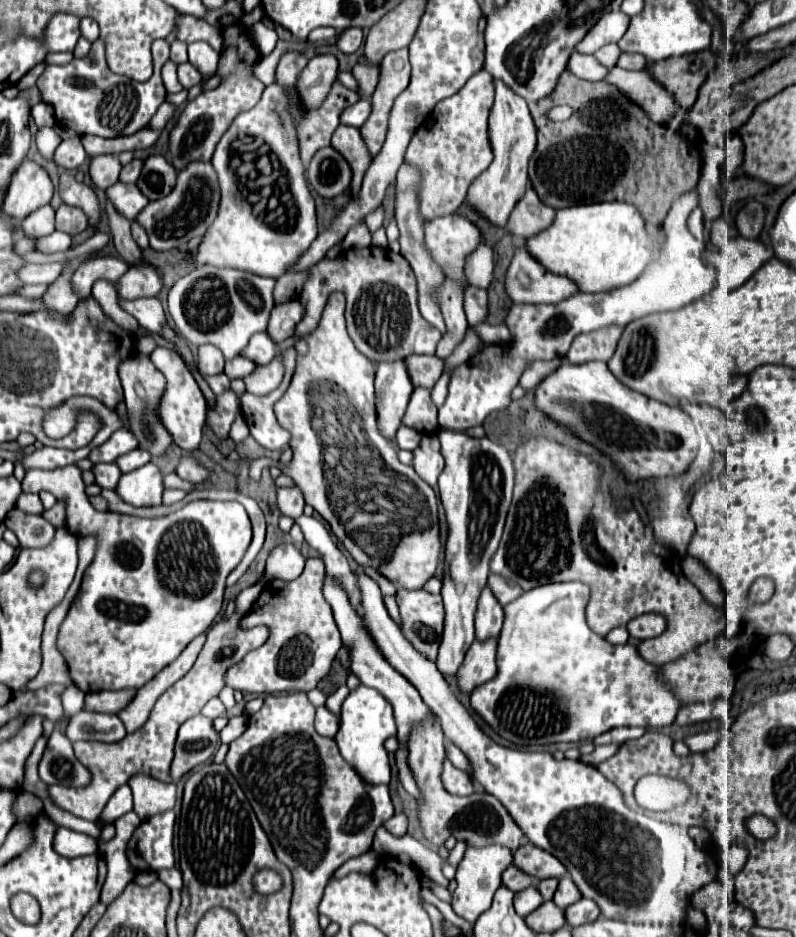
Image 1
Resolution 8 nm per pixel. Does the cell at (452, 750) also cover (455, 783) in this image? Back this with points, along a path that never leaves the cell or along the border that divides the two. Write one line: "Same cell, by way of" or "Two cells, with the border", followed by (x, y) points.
Two cells, with the border (446, 759), (449, 759), (451, 761), (451, 764), (453, 764), (455, 768), (458, 768), (459, 770), (464, 770), (466, 773), (471, 773)

